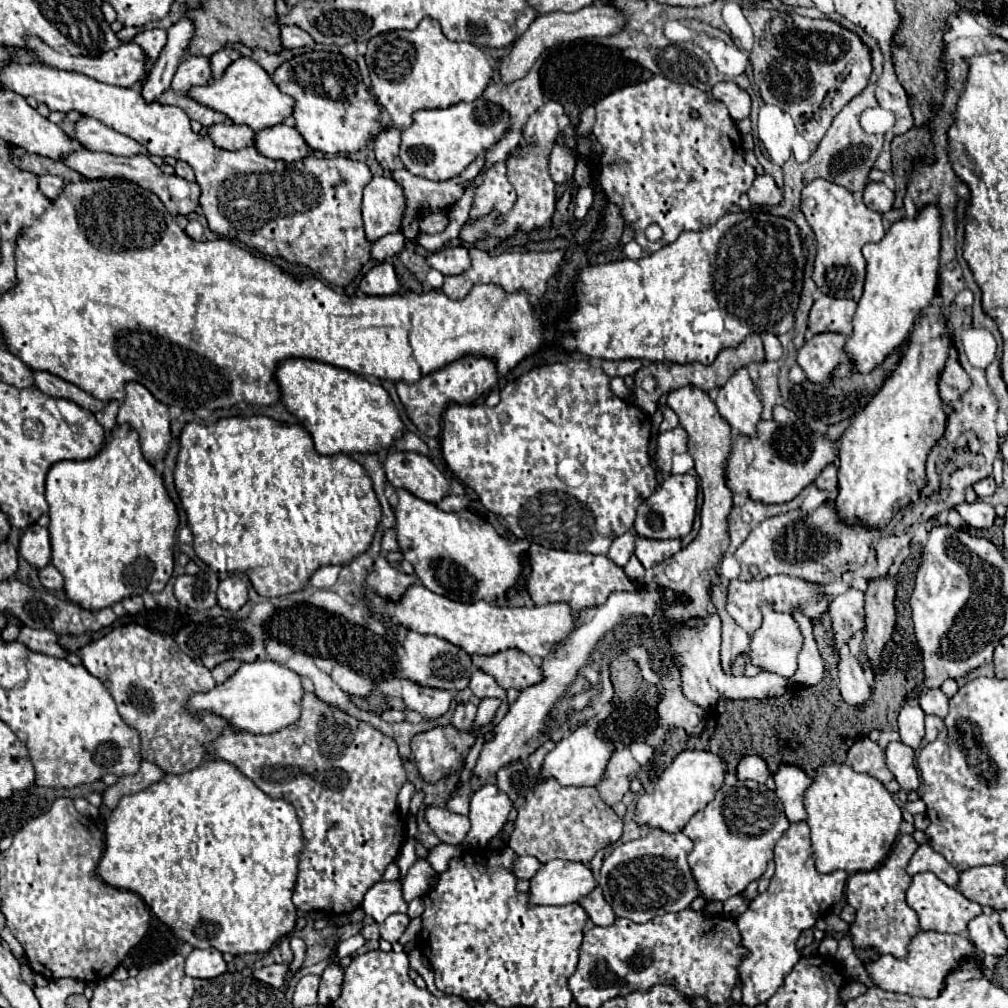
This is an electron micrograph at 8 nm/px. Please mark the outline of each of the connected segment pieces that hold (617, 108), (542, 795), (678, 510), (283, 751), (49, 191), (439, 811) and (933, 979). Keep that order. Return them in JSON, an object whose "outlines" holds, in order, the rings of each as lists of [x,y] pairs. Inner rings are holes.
{"outlines":[[[[653,76],[647,82],[611,92],[611,96],[605,96],[595,106],[595,110],[597,118],[593,134],[603,146],[603,154],[593,160],[593,174],[597,174],[607,198],[623,210],[625,222],[635,228],[635,242],[647,254],[675,242],[685,230],[703,230],[705,226],[715,224],[753,184],[755,170],[743,160],[739,130],[727,108],[721,102],[709,100],[707,92],[701,92],[691,84],[677,84],[665,76]],[[693,110],[697,112],[697,118],[691,116]],[[649,224],[661,226],[663,240],[649,242],[645,238],[645,228]]],[[[547,742],[529,756],[529,762],[515,762],[497,774],[497,786],[507,792],[513,806],[519,808],[509,848],[517,856],[535,856],[541,864],[557,858],[589,864],[591,856],[621,838],[623,822],[601,800],[595,788],[561,788],[555,780],[539,778],[539,768],[551,748],[553,742]]],[[[671,474],[661,484],[657,492],[653,492],[637,510],[635,530],[645,538],[683,538],[691,532],[697,510],[697,480],[691,474]]],[[[313,692],[303,694],[299,722],[267,736],[223,732],[211,740],[211,758],[235,764],[237,770],[267,796],[283,798],[295,806],[303,830],[303,850],[299,854],[299,874],[293,894],[293,902],[299,910],[323,910],[337,916],[353,912],[361,906],[367,888],[381,880],[385,868],[395,860],[405,842],[407,830],[405,820],[399,820],[397,794],[405,784],[407,774],[397,742],[371,724],[323,702]]],[[[45,174],[45,176],[39,176],[39,190],[49,198],[57,198],[57,194],[61,192],[61,186],[63,186],[63,178],[61,176],[51,176],[51,174]]],[[[429,808],[425,812],[425,820],[445,844],[461,844],[471,830],[471,822],[467,816],[453,814],[447,808]]],[[[917,932],[909,946],[907,946],[907,958],[897,960],[891,954],[877,954],[875,960],[865,962],[865,970],[873,984],[887,992],[903,992],[911,996],[927,996],[935,998],[941,988],[943,980],[949,970],[957,966],[957,962],[969,954],[975,954],[975,946],[971,940],[963,938],[961,934],[941,934],[941,932]]]]}

